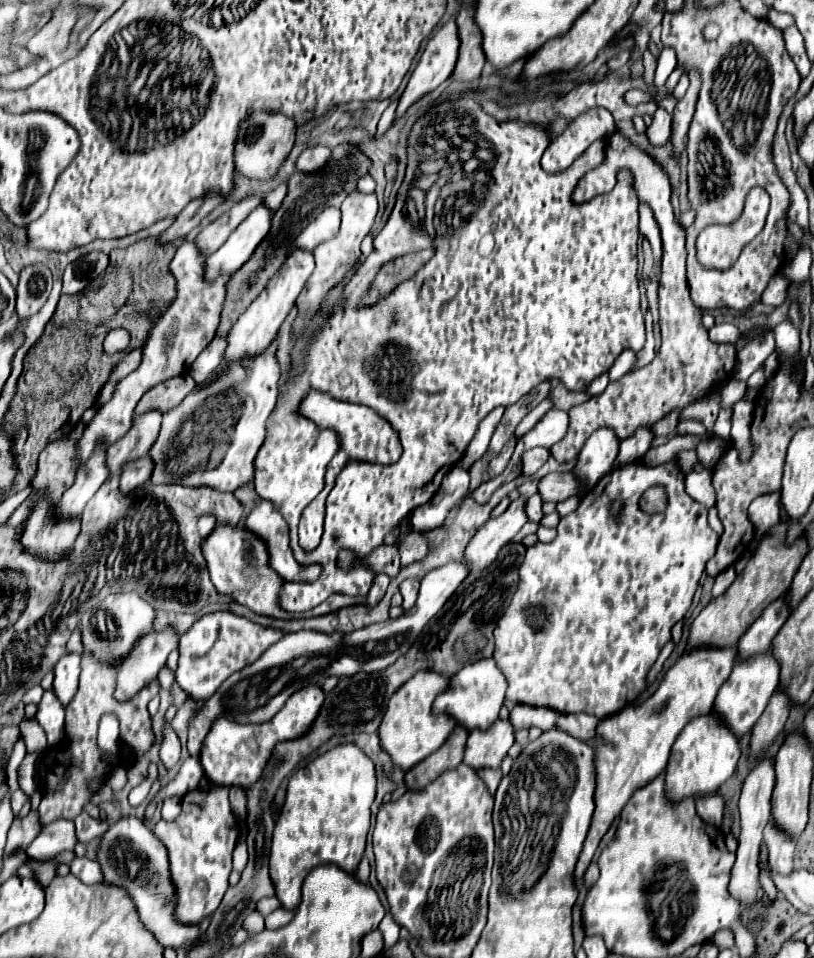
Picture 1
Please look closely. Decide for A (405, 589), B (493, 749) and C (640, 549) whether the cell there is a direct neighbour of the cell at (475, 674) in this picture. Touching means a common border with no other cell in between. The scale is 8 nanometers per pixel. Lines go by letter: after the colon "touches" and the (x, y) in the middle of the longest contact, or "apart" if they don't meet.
A: apart
B: touches (486, 728)
C: touches (502, 675)

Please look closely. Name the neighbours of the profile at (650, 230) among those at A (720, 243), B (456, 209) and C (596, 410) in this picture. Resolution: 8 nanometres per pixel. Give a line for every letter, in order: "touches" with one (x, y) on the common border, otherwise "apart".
A: apart
B: touches (638, 217)
C: touches (657, 226)

